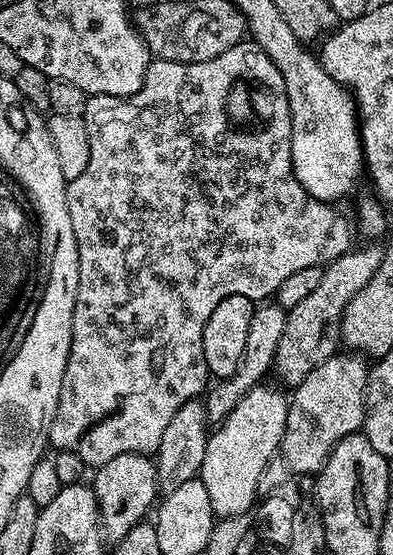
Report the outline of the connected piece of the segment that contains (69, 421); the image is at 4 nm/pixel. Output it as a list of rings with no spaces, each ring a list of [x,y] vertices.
[[[239,44],[228,48],[228,52],[216,56],[212,60],[193,62],[192,64],[151,61],[150,67],[146,70],[144,82],[140,84],[140,88],[132,97],[117,98],[103,94],[89,95],[86,100],[86,110],[82,113],[81,119],[86,123],[86,131],[88,132],[88,168],[84,168],[84,172],[80,172],[80,176],[69,179],[66,183],[68,217],[72,220],[72,232],[76,232],[76,248],[80,252],[80,284],[76,288],[76,308],[72,312],[72,348],[68,352],[68,364],[64,368],[64,384],[60,384],[60,404],[56,404],[56,416],[50,425],[48,442],[55,451],[76,452],[76,456],[80,456],[80,460],[86,463],[87,467],[97,468],[108,464],[108,460],[116,460],[116,456],[121,454],[153,455],[157,451],[160,439],[164,436],[164,431],[168,429],[168,424],[172,421],[172,416],[176,416],[176,412],[180,412],[180,408],[184,408],[184,404],[195,401],[207,389],[208,371],[202,355],[202,333],[204,332],[204,324],[208,324],[208,316],[212,316],[212,311],[216,308],[216,304],[220,304],[220,300],[228,300],[228,296],[248,296],[251,300],[266,300],[269,299],[266,298],[269,294],[270,297],[277,295],[278,290],[284,284],[284,280],[288,280],[288,276],[292,276],[304,268],[325,267],[326,263],[335,262],[338,257],[351,249],[350,226],[352,230],[352,222],[351,219],[349,222],[337,210],[339,208],[337,205],[313,198],[300,184],[300,180],[296,180],[292,168],[292,156],[290,155],[290,105],[286,99],[284,76],[280,76],[280,68],[276,68],[276,64],[272,64],[272,60],[256,45]]]

